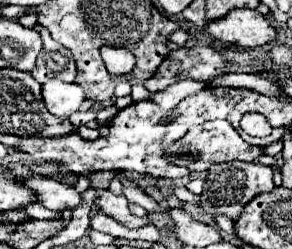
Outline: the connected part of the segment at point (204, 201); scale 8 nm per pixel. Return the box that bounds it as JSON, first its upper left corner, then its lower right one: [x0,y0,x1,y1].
[200,162,274,220]

